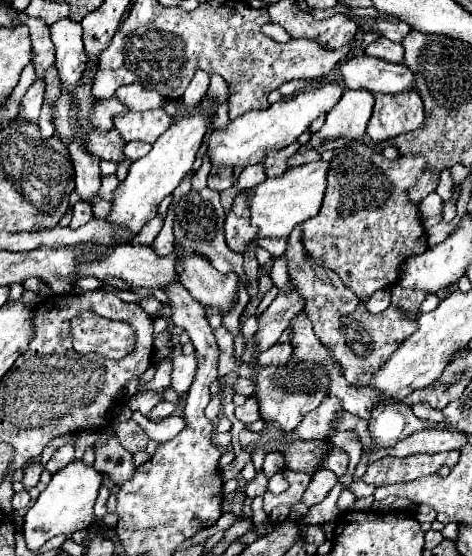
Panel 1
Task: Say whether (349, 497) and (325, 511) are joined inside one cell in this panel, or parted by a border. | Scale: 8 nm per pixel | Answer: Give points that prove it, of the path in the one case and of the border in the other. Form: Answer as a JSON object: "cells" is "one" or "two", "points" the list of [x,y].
{"cells":"two","points":[[342,513],[341,510],[339,510],[339,507],[337,506],[337,502],[339,496],[341,495],[341,492],[346,489]]}

